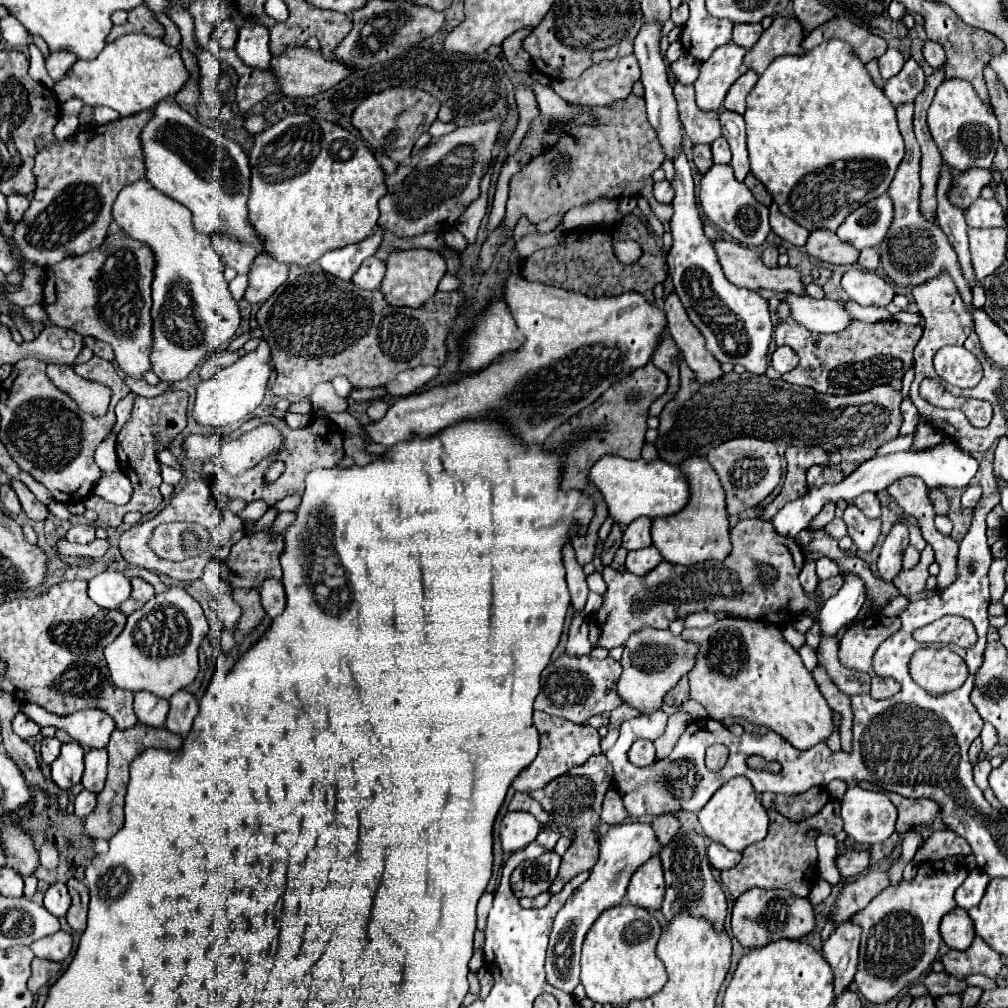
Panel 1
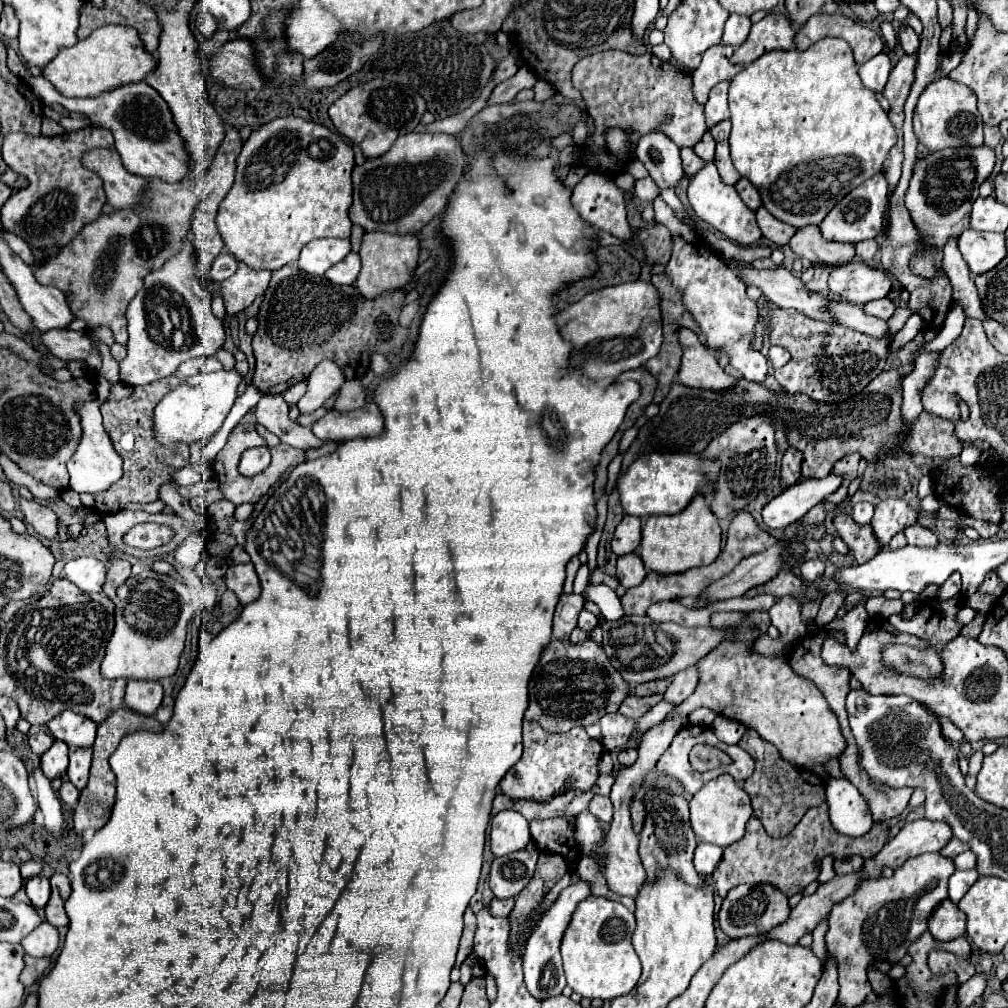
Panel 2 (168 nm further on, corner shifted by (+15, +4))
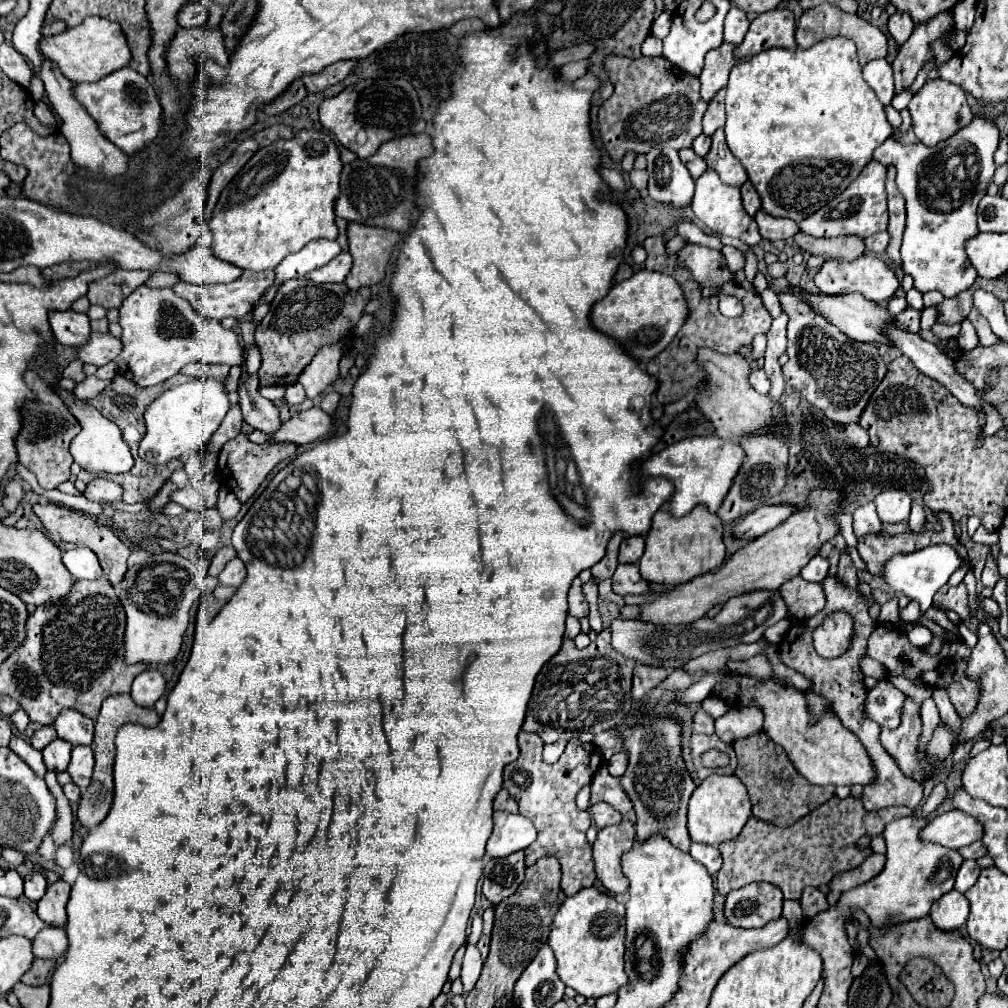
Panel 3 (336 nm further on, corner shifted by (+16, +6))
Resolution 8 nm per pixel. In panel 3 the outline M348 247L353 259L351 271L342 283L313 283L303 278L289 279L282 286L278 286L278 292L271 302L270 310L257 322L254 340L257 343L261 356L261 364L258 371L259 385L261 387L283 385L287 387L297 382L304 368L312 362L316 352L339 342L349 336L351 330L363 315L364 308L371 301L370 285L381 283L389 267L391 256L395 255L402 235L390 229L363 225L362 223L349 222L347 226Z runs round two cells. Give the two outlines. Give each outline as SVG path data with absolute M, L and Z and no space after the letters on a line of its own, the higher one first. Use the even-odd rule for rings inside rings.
M349 222L347 226L348 247L353 259L351 271L343 281L351 291L357 291L364 286L381 283L389 267L391 256L395 255L402 235L390 229Z
M303 278L289 279L271 302L270 310L257 322L254 340L261 356L258 371L261 387L297 382L304 368L312 362L316 352L349 336L371 301L371 290L364 286L351 291L345 283L313 283Z

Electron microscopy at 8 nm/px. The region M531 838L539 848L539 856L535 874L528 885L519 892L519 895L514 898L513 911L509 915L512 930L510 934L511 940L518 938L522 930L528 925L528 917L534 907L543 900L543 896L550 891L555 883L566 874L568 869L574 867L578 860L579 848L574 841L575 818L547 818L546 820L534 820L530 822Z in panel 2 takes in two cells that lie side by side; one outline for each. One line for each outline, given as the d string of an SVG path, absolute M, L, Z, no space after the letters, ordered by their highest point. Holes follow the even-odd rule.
M547 818L530 822L531 838L540 852L559 854L574 867L579 848L574 841L575 818Z
M539 852L535 874L528 885L514 898L513 911L509 915L512 930L511 940L518 938L528 925L528 917L534 907L543 900L555 883L571 869L565 857L549 852Z

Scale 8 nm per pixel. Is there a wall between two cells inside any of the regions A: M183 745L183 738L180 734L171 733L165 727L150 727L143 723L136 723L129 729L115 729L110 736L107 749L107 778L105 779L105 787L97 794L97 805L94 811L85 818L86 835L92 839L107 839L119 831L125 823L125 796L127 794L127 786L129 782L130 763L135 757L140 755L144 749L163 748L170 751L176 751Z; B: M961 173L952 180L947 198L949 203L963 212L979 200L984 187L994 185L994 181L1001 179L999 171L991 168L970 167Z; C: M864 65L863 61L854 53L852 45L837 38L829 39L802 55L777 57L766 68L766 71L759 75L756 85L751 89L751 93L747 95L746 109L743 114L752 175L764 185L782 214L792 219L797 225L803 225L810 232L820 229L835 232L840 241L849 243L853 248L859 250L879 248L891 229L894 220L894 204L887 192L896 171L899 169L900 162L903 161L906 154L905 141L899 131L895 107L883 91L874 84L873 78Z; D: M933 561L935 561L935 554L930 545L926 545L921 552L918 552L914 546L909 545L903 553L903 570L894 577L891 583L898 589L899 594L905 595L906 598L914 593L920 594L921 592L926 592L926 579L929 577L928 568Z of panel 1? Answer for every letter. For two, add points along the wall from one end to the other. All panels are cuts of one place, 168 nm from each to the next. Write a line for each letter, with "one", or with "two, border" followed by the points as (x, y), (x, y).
A: one
B: one
C: two, border (886, 192), (866, 203), (862, 203), (835, 231)
D: two, border (921, 552), (918, 561), (912, 568), (903, 569)

